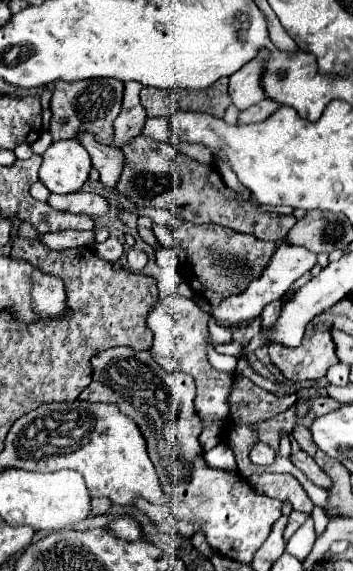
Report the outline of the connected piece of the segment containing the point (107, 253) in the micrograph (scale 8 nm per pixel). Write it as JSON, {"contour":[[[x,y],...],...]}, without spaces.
{"contour":[[[108,237],[104,243],[94,245],[94,251],[96,251],[96,255],[100,259],[110,261],[110,263],[116,263],[120,259],[120,255],[122,255],[124,249],[122,249],[122,243],[116,237]]]}

